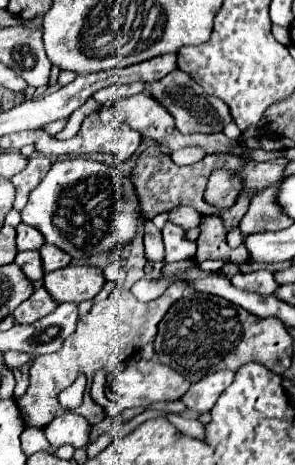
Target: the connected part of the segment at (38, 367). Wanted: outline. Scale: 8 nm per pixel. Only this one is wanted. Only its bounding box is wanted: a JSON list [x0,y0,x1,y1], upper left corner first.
[20,281,189,429]

